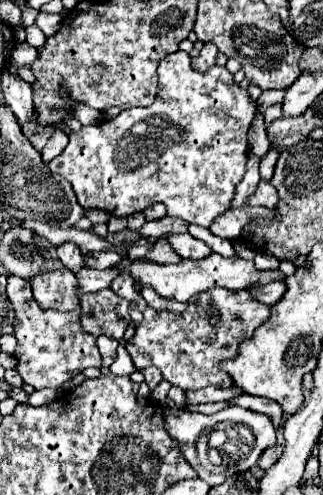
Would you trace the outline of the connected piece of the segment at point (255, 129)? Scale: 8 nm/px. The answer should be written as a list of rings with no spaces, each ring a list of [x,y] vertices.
[[[257,112],[248,132],[248,144],[250,152],[263,157],[270,149],[270,143],[267,138],[264,125],[264,114]]]

